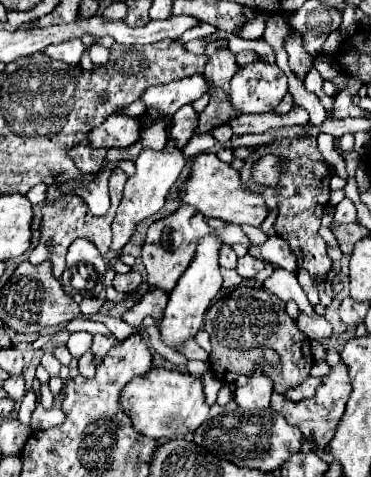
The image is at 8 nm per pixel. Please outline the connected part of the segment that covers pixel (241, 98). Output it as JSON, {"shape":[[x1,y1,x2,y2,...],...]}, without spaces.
{"shape":[[255,61,241,67,229,85,233,107,241,113,275,111,287,95,285,73,267,61]]}

